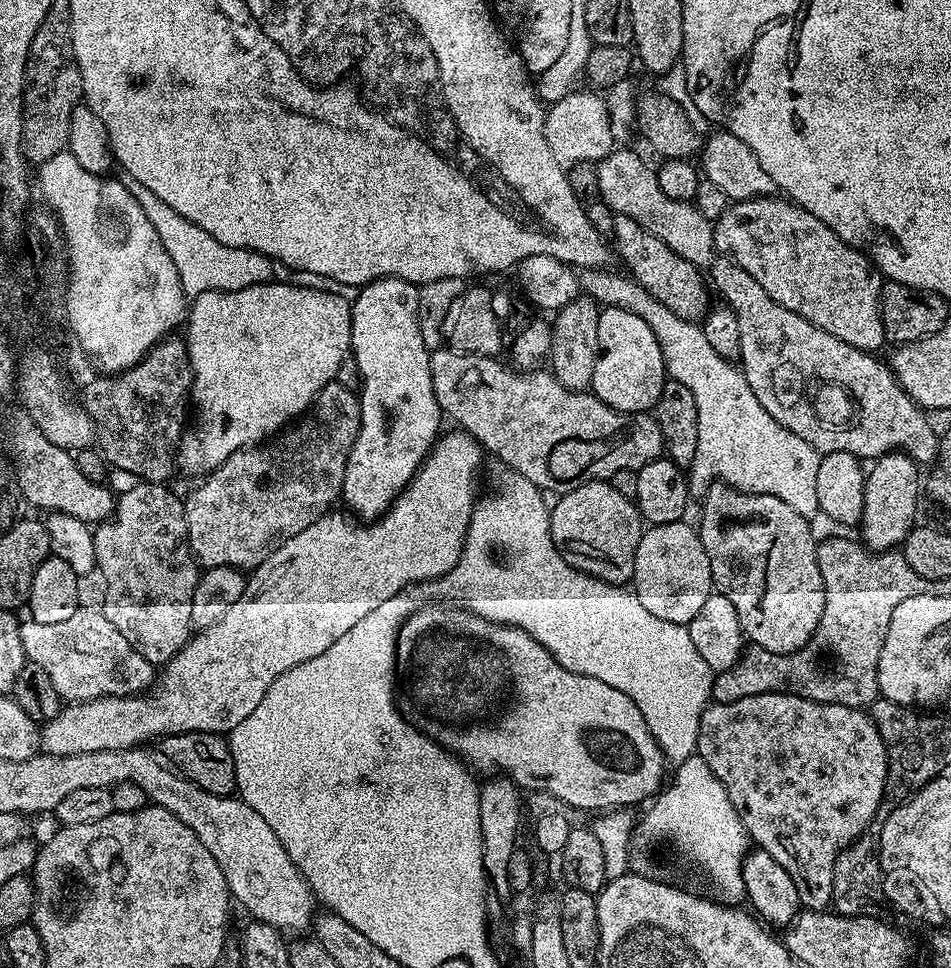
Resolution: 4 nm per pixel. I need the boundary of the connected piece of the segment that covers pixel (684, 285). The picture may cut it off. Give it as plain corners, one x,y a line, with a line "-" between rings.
616,215
610,240
618,260
628,267
625,268
627,275
650,290
650,294
654,294
654,298
658,298
662,306
670,306
670,310
674,310
674,314
678,314
678,318
683,320
703,321
710,307
710,288
701,269
686,262
686,258
674,254
674,250
670,250
670,246
666,246
662,238
650,234
650,230
638,226
638,222
634,222
634,218
629,216

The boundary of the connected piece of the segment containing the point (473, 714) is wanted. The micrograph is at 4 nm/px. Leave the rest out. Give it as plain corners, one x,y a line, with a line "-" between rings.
436,602
440,604
428,604
417,607
404,620
404,625
396,634
396,663
408,675
408,689
402,696
402,712
411,723
415,724
419,731
428,736
449,752
460,757
469,769
480,772
492,772
495,768
501,768
503,775
511,780
517,788
532,792
549,792
552,800
560,800
569,809
572,808
600,808
596,810
615,810
625,806
643,805
651,801
661,791
664,780
664,768
666,761
654,734
646,726
646,718
642,718
642,710
630,702
622,690
614,690
614,686
606,686
606,682
598,682
598,678
586,678
582,674
574,674
566,670
530,634
523,632
521,628
510,628
506,624
495,624
478,614
468,612
462,606
453,606
448,602

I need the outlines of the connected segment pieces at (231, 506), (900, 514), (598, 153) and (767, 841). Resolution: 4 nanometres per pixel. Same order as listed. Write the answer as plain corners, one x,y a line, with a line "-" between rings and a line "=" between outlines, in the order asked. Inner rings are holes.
333,382
318,393
302,418
273,435
270,442
230,453
226,462
207,473
206,478
197,483
201,484
189,496
183,497
185,534
197,565
201,569
218,566
255,569
279,544
294,538
298,530
306,530
306,526
325,515
341,495
346,462
359,430
359,395
353,389
=
888,452
876,457
864,478
864,501
858,523
864,547
875,553
899,549
917,527
920,496
922,500
922,468
907,452
=
596,90
580,91
569,91
568,95
558,102
548,104
544,113
546,146
550,146
554,162
561,166
569,166
576,162
599,162
614,150
612,120
608,117
605,97
=
763,692
754,694
750,698
738,698
738,702
729,704
712,702
704,709
700,719
696,756
708,771
718,778
718,782
726,786
726,794
730,794
730,802
734,802
734,810
738,810
738,818
742,818
742,826
748,831
751,843
759,851
770,854
770,858
774,858
774,862
778,862
778,866
782,866
782,870
786,870
786,874
794,878
794,886
798,886
801,905
813,912
825,911
832,902
834,862
838,854
841,850
857,843
856,839
867,830
868,823
875,818
880,804
885,803
884,788
888,784
888,748
882,742
882,734
878,734
878,726
874,726
871,715
859,708
814,702
801,696
792,696
789,692

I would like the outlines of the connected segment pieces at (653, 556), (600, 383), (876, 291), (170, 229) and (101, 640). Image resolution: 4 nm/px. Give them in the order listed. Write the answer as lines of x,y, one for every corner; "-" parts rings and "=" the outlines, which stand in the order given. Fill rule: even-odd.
684,520
645,527
634,554
631,583
642,606
646,606
654,618
687,626
694,614
702,610
706,598
714,595
710,558
706,558
699,531
=
605,307
598,318
598,352
590,385
592,395
619,412
652,412
660,400
665,379
662,350
658,338
654,338
654,330
650,330
638,314
630,314
630,310
=
776,194
759,196
753,200
737,200
729,203
727,210
715,220
712,233
715,251
742,266
774,302
806,318
806,322
826,330
826,334
861,348
863,352
876,354
881,351
880,347
885,347
884,319
880,317
880,273
860,249
842,242
842,238
838,238
838,234
826,226
826,222
814,218
814,214
=
129,179
127,181
130,194
138,198
138,206
146,210
146,218
150,218
150,226
154,226
158,238
162,238
162,246
166,246
166,254
170,254
174,262
174,270
178,272
178,282
185,297
195,298
203,292
233,292
246,290
250,286
269,283
273,279
273,261
258,254
254,250
246,250
238,246
226,246
226,242
218,242
218,238
210,238
202,226
194,226
194,222
186,222
182,214
170,210
158,194
146,190
142,182
=
82,606
66,622
34,622
25,619
20,625
22,650
31,663
42,666
54,682
54,690
68,702
97,700
103,696
135,696
151,689
154,666
126,642
101,609

